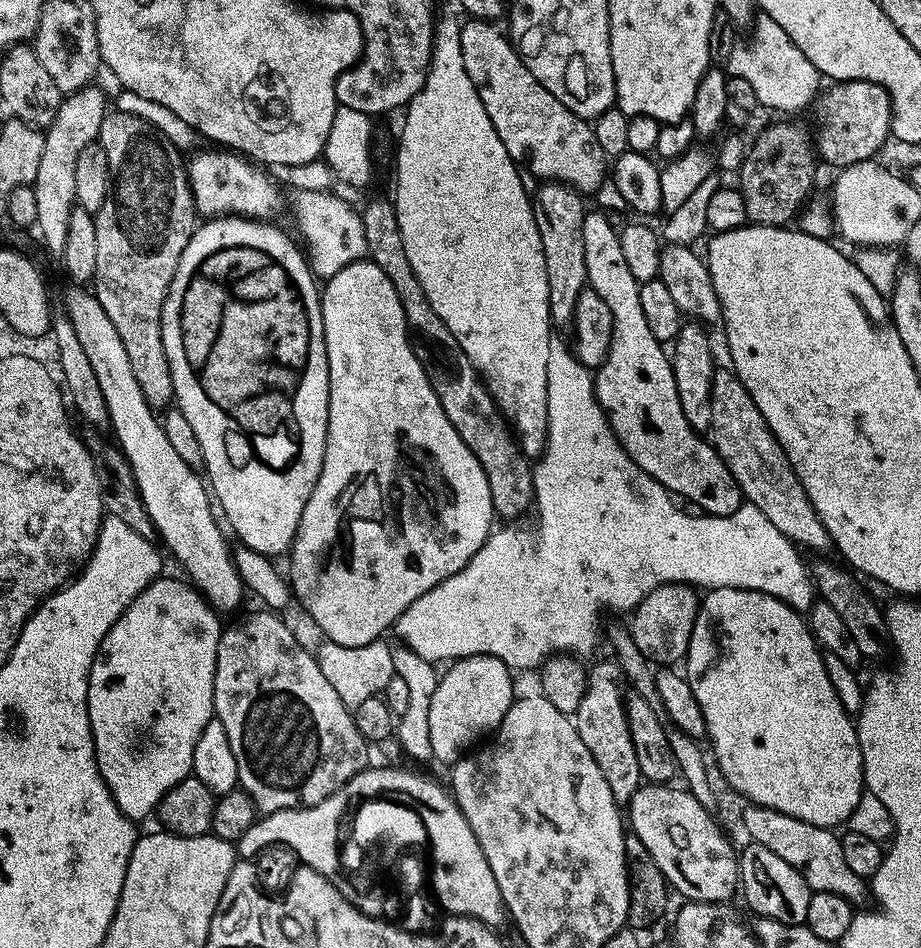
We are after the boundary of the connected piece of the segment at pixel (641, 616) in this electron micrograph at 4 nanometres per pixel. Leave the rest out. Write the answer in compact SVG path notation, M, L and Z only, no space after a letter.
M662 584L655 588L631 617L630 631L640 653L660 666L676 666L679 660L687 661L701 603L697 589L687 584Z

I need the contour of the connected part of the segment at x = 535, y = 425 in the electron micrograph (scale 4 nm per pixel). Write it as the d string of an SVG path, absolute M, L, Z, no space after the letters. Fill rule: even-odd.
M459 50L452 52L433 51L432 68L426 78L426 86L415 96L406 109L408 117L404 120L404 133L400 136L400 153L396 156L396 217L402 230L402 243L406 246L406 254L410 257L410 266L414 266L414 274L418 274L418 282L422 282L422 290L426 290L426 298L430 298L430 306L438 313L438 318L446 322L450 334L458 338L458 346L470 358L484 381L488 392L496 400L500 413L508 421L522 451L529 461L539 461L548 445L548 407L550 406L550 390L548 367L552 364L552 315L550 314L550 286L546 274L546 254L542 250L542 234L538 230L536 209L530 192L524 189L525 177L521 169L510 158L506 146L502 146L502 138L498 138L498 130L494 130L494 122L490 122L490 114L486 114L486 106L482 106L482 98L478 98L478 90L474 90L474 82L470 82L470 74L466 74L466 61Z

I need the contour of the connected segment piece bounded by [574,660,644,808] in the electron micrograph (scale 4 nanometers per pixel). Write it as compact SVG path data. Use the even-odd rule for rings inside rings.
M610 660L589 669L588 688L582 706L579 707L574 723L579 730L579 737L590 750L598 768L610 783L615 801L622 808L629 807L633 798L640 791L644 779L635 753L634 740L630 734L627 703L625 693L622 694L623 671L619 663Z

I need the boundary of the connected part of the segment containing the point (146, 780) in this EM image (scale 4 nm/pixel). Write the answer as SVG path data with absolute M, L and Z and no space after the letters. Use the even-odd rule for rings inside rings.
M157 580L128 607L101 642L88 679L96 765L114 802L133 822L141 822L151 812L153 815L165 794L193 775L195 750L216 711L214 682L221 617L191 583L180 580Z

